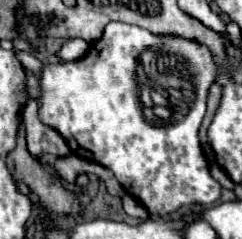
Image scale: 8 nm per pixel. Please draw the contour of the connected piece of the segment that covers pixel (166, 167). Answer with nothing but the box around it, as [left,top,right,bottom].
[38,21,220,217]

